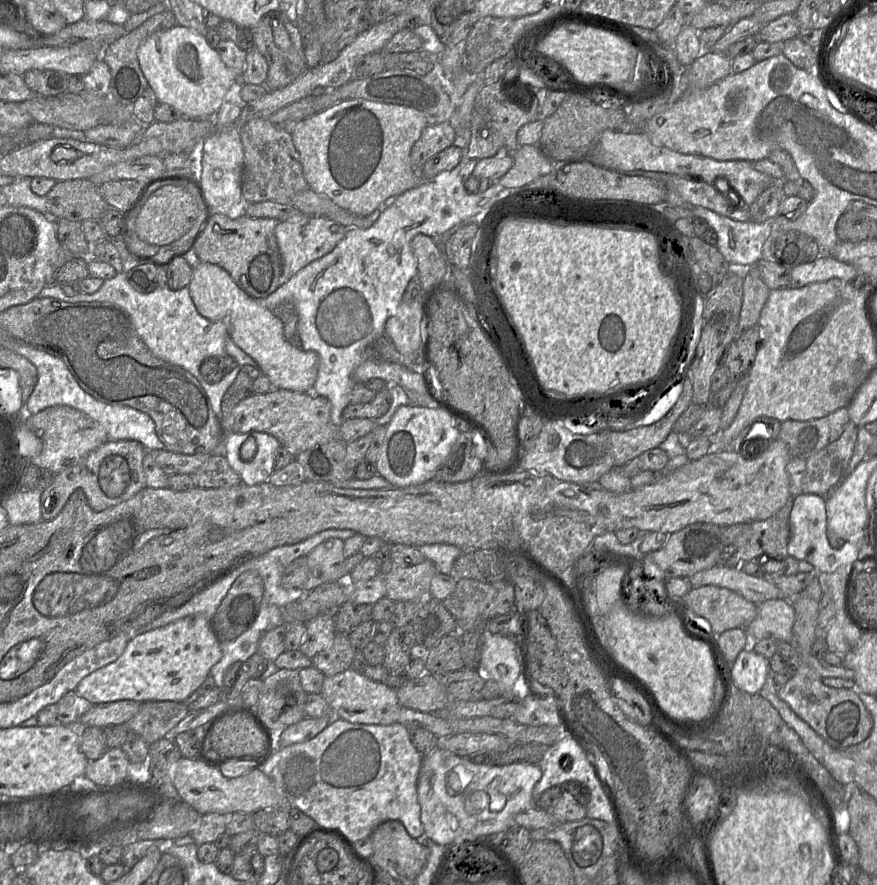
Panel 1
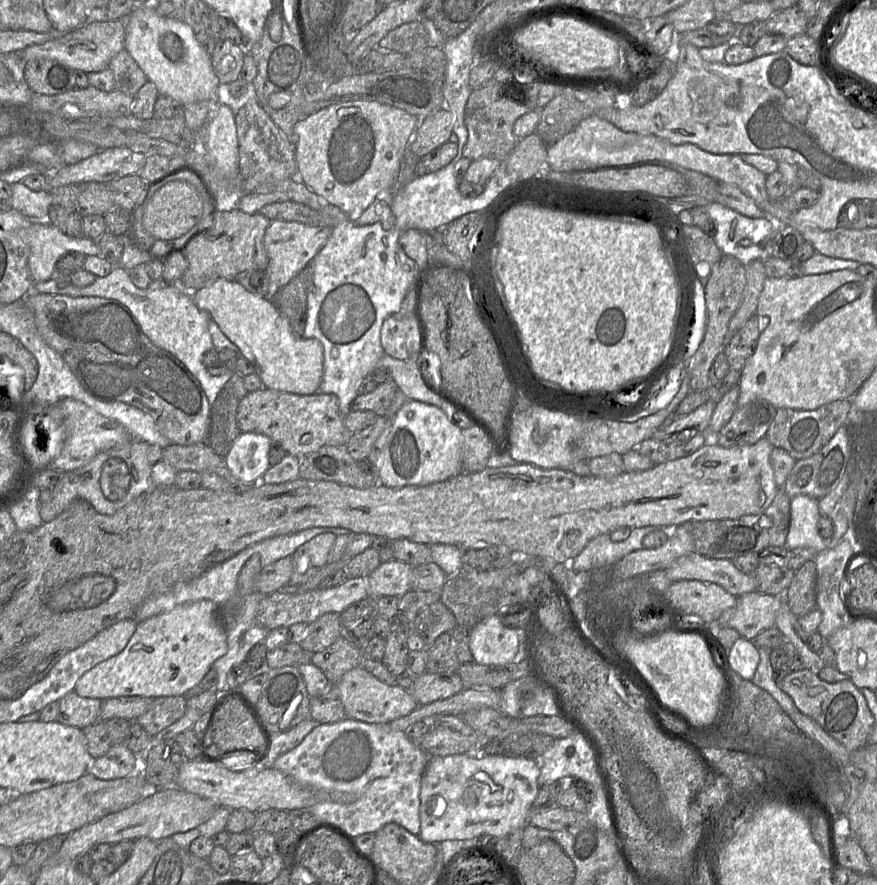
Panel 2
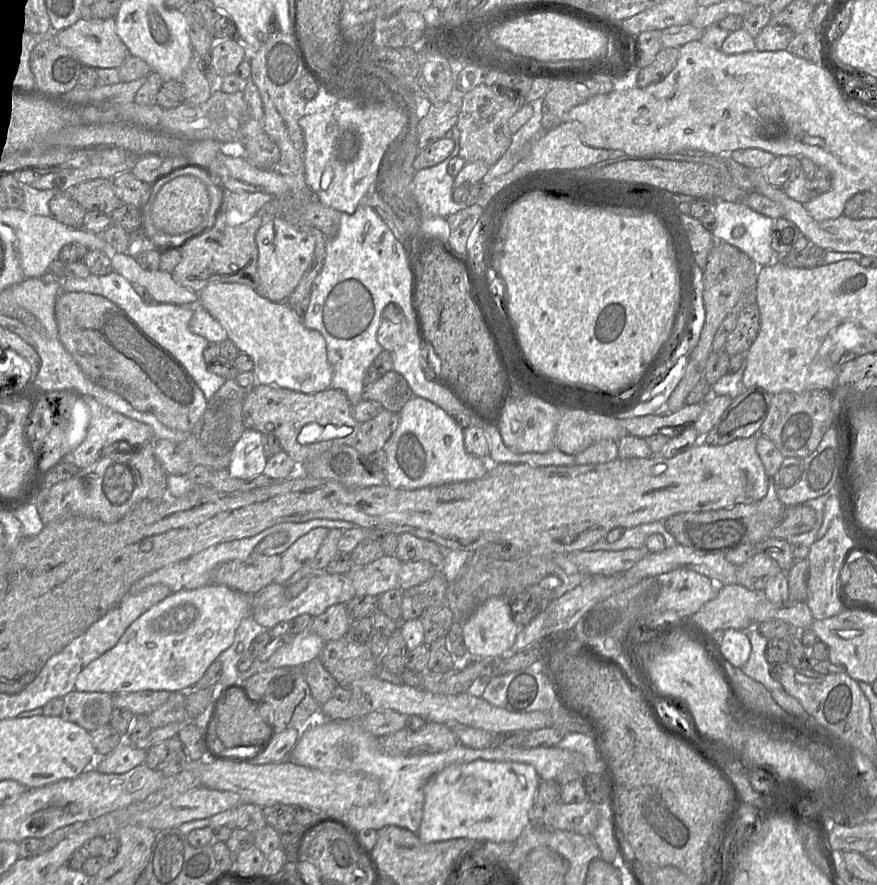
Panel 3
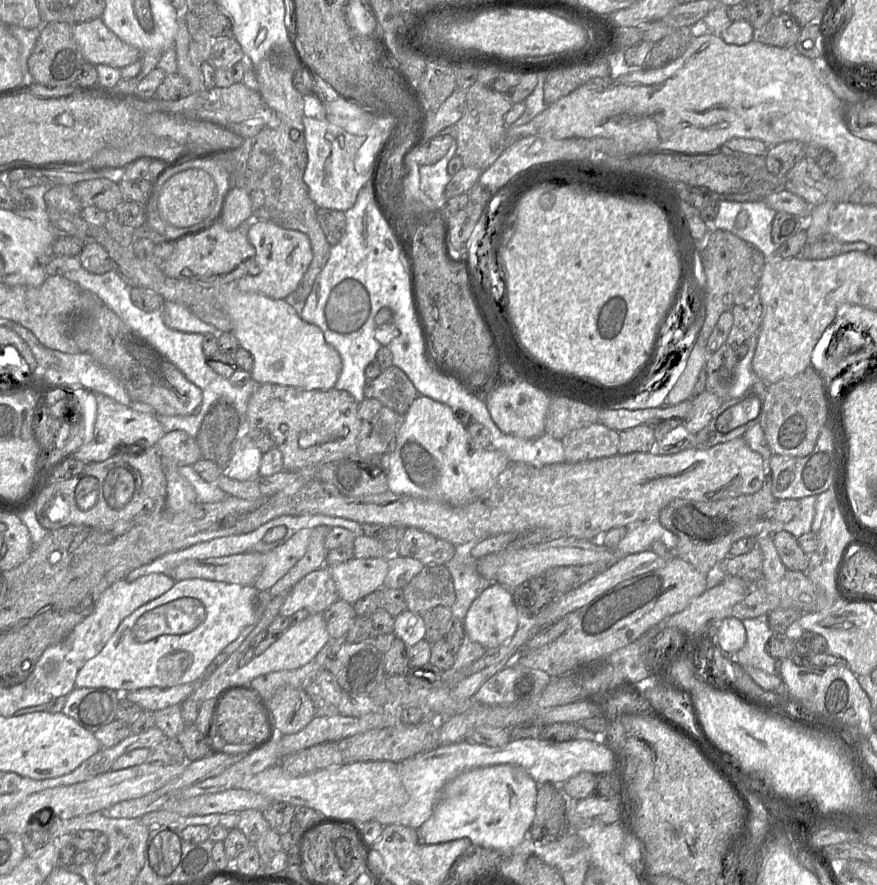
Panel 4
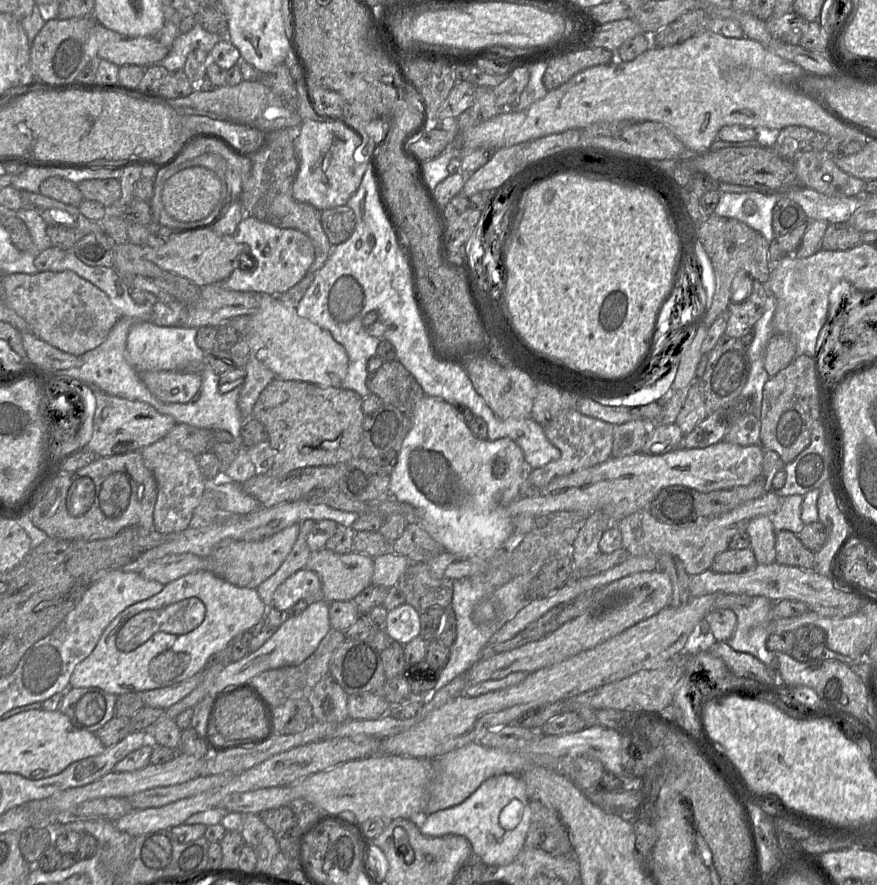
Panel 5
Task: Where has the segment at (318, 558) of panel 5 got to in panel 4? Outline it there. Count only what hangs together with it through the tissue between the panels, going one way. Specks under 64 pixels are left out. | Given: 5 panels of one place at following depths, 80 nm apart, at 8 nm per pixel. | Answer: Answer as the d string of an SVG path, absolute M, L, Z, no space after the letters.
M356 558L327 566L335 583L339 599L350 604L383 589L388 572L387 558Z

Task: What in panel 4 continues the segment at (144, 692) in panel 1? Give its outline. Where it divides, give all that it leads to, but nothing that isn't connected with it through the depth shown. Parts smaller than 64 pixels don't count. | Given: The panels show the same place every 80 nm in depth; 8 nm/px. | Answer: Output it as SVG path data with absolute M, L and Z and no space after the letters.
M205 579L177 581L167 592L127 616L104 648L79 670L75 688L106 688L127 694L143 688L170 688L195 683L213 659L234 641L241 631L256 624L255 600L258 590Z

